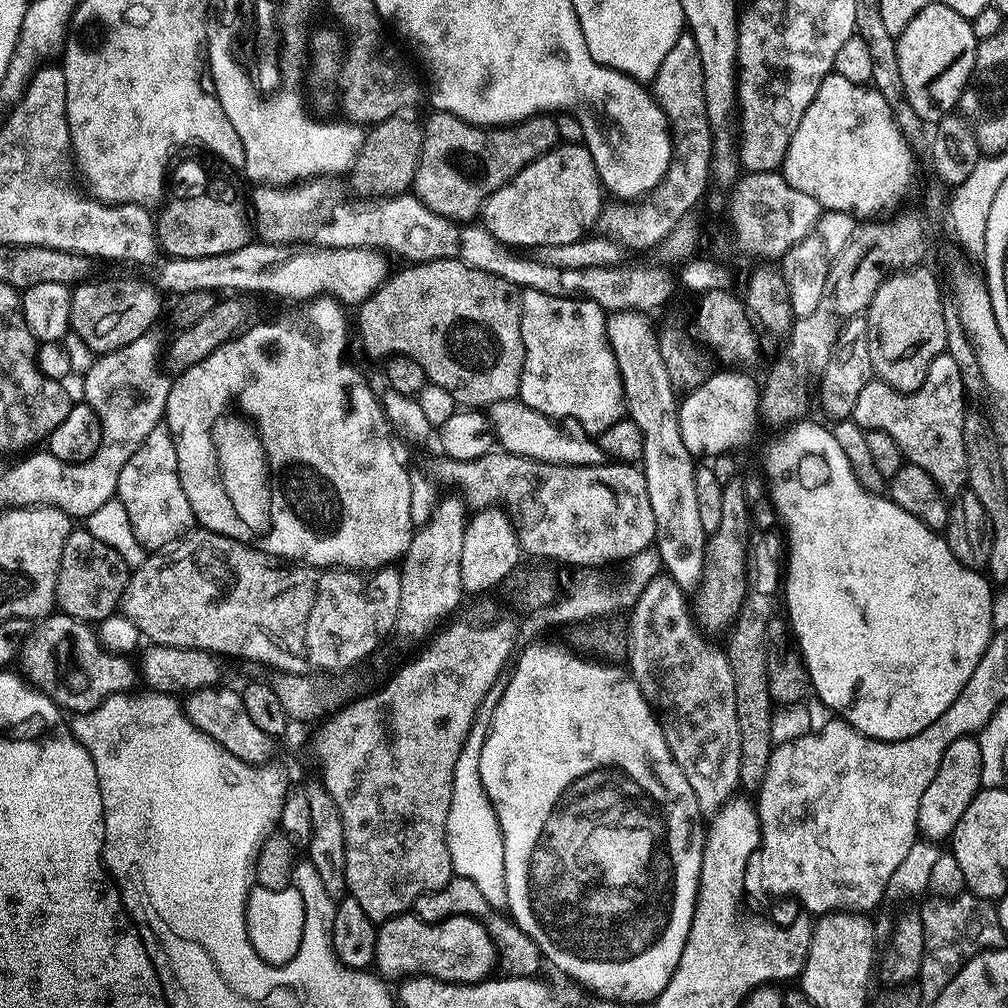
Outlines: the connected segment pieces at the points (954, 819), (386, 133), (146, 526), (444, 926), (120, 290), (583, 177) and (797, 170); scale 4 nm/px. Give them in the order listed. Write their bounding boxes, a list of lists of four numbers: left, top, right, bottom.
[[918,735,982,842],[350,114,424,198],[116,423,194,553],[374,914,497,984],[70,280,161,354],[482,143,602,250],[782,74,915,218]]

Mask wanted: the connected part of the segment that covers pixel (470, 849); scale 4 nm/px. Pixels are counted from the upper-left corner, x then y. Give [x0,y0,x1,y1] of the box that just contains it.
[446,674,508,910]

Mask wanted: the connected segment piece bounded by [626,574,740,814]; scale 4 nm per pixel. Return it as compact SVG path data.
M667 574L656 576L644 590L640 597L631 605L632 617L626 620L626 664L630 669L633 682L638 690L646 698L646 702L652 711L656 713L656 719L662 726L662 734L666 738L666 746L670 746L670 754L678 762L682 774L686 774L686 782L690 782L690 790L694 790L694 798L698 798L698 806L701 813L714 814L725 800L733 795L740 783L740 735L738 734L738 706L734 706L734 674L730 674L730 663L725 656L725 649L715 648L702 632L696 627L690 613L690 604L686 599L685 589L680 588Z

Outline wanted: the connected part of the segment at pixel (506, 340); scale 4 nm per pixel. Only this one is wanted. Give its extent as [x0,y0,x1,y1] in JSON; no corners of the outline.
[358,259,524,410]

